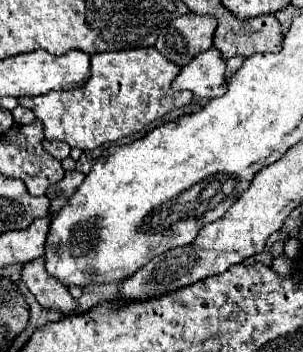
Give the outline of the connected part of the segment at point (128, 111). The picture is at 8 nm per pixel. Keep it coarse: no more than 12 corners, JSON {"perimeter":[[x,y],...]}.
{"perimeter":[[154,47],[96,53],[84,87],[24,97],[82,151],[190,103]]}

